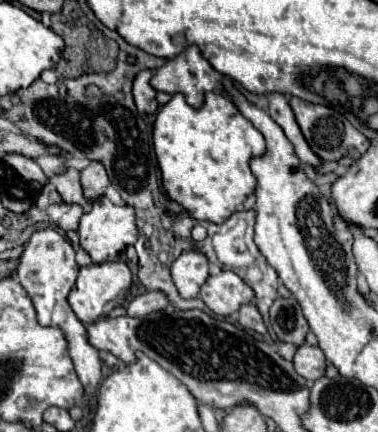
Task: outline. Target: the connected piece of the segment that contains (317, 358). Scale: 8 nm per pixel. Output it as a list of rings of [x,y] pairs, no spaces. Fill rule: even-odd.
[[[302,344],[294,356],[294,368],[308,382],[322,378],[326,372],[326,356],[324,356],[322,348],[312,346],[312,344]]]

